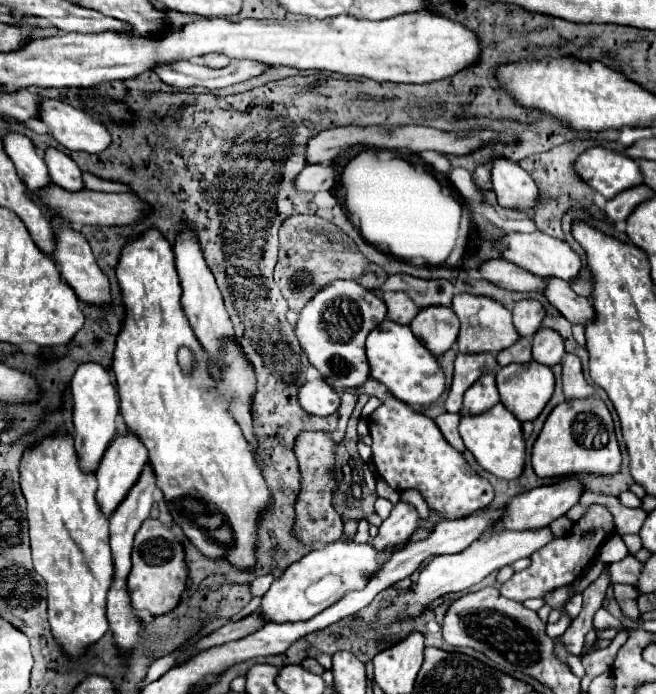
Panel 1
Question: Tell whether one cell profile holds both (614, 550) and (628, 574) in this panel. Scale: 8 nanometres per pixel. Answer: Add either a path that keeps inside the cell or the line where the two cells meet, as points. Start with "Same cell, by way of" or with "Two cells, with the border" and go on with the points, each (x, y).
Two cells, with the border (607, 565), (612, 565), (614, 562), (619, 562), (620, 560), (623, 560), (624, 558), (626, 558), (626, 556), (629, 555)

